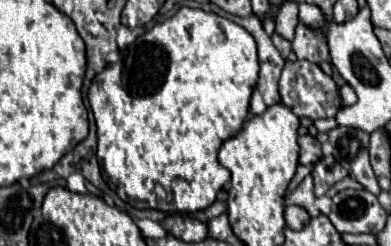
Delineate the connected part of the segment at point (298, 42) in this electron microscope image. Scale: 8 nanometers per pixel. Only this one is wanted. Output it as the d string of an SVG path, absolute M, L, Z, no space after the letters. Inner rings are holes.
M307 24L297 26L295 40L291 44L293 44L293 52L297 54L299 60L305 58L315 64L329 60L329 50L327 50L327 42L323 40L323 32L315 30L315 28L307 28Z

